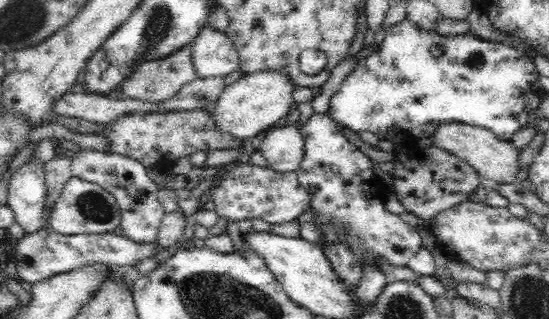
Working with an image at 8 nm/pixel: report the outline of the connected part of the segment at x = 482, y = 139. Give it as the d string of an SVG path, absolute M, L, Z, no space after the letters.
M442 121L431 136L435 147L448 151L467 162L482 179L500 183L516 182L517 154L519 150L510 142L498 138L491 130L456 121Z

